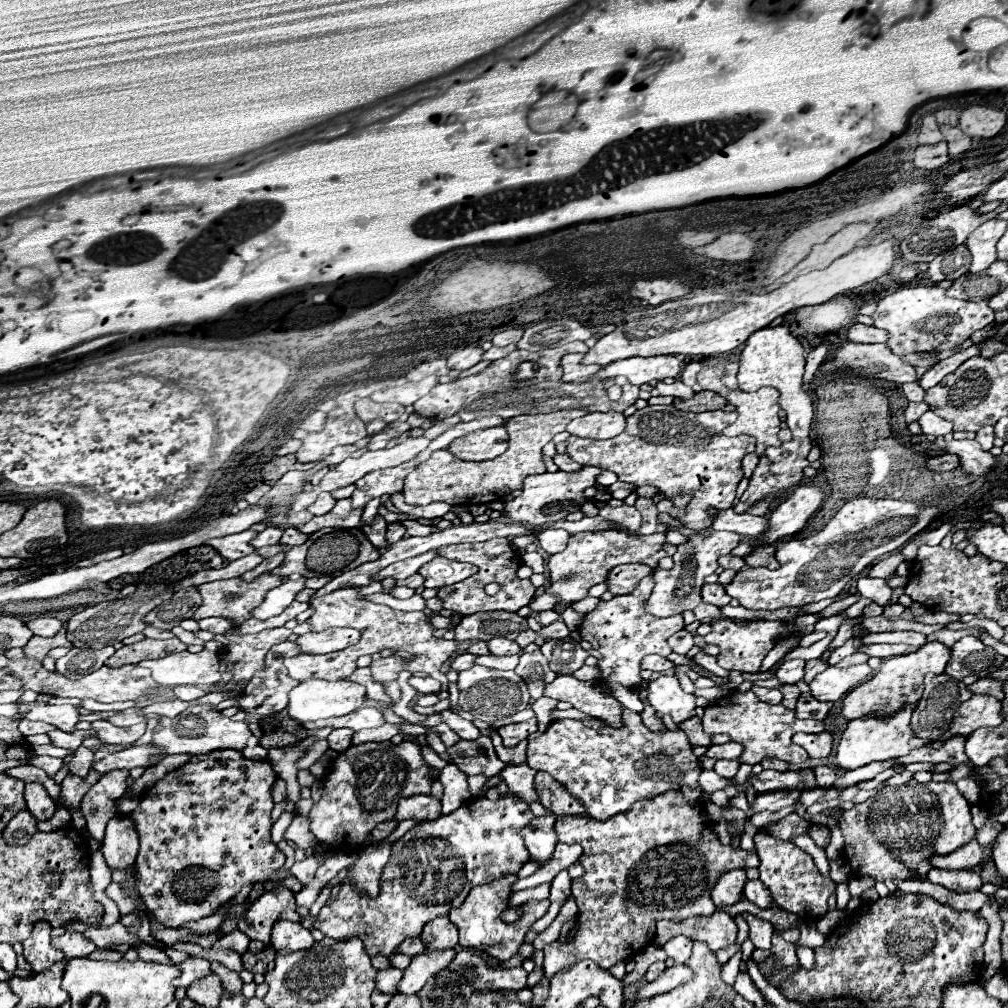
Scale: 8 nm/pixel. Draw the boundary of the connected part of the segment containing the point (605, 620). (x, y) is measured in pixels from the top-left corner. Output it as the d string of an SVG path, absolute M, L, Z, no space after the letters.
M653 574L643 578L637 584L635 592L625 596L613 596L609 602L601 600L595 610L585 614L579 626L581 638L587 640L599 654L597 666L601 672L601 680L605 684L623 684L627 688L637 688L643 682L641 660L649 654L669 656L671 648L667 644L667 638L685 626L681 614L669 618L657 618L645 610L645 602L649 598L651 586L653 586Z

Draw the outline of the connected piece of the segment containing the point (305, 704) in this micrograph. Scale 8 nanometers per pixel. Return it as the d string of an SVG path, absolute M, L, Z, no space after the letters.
M311 678L301 684L297 684L289 692L289 706L287 712L293 720L299 722L315 722L321 718L331 718L331 716L345 716L349 712L355 712L363 706L365 702L365 688L361 684L355 684L351 680L321 680L321 678Z

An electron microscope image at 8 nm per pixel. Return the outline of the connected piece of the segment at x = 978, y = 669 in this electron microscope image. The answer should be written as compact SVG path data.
M965 636L951 646L951 658L947 662L945 674L955 680L963 680L969 674L989 676L1005 658L997 654L991 646L985 646L975 636Z

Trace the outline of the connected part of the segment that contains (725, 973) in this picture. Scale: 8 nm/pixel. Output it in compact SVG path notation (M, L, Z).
M737 952L737 954L723 966L723 970L721 970L721 978L723 978L727 984L733 984L733 982L735 982L735 978L737 978L737 974L739 974L741 960L743 960L743 954Z

